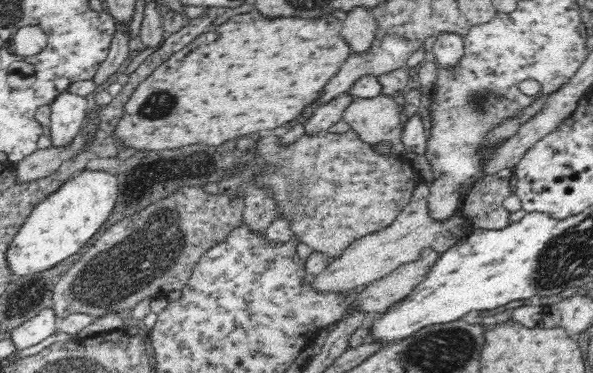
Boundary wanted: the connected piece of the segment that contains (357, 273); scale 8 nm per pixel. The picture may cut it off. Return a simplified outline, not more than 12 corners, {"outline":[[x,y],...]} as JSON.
{"outline":[[418,181],[389,227],[352,242],[315,275],[317,293],[352,293],[423,249],[453,246]]}

